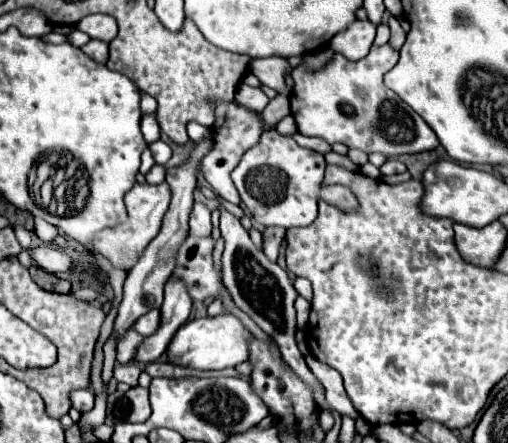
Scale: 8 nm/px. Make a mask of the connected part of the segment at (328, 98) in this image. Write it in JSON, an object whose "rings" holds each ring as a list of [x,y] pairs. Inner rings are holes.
{"rings":[[[384,44],[372,46],[370,54],[358,62],[346,60],[342,54],[334,54],[330,64],[320,72],[294,68],[292,80],[296,96],[290,96],[290,102],[298,132],[304,136],[320,136],[330,144],[340,142],[366,154],[380,152],[388,158],[434,150],[440,144],[438,136],[382,82],[384,74],[394,68],[396,62],[398,52]]]}

